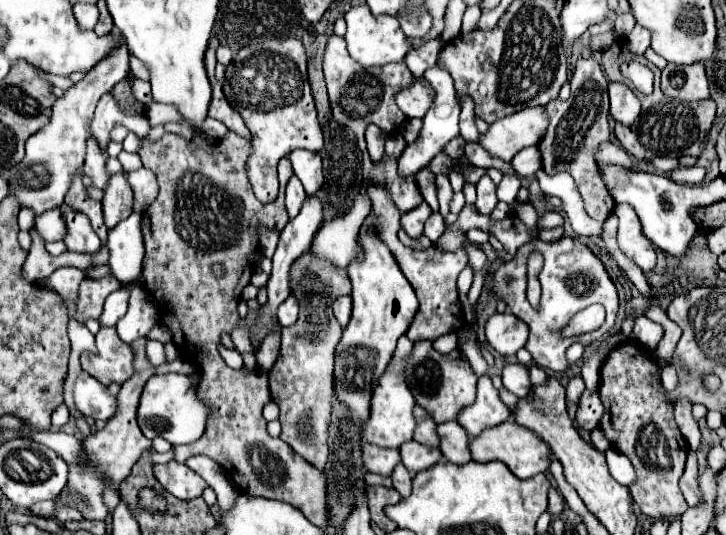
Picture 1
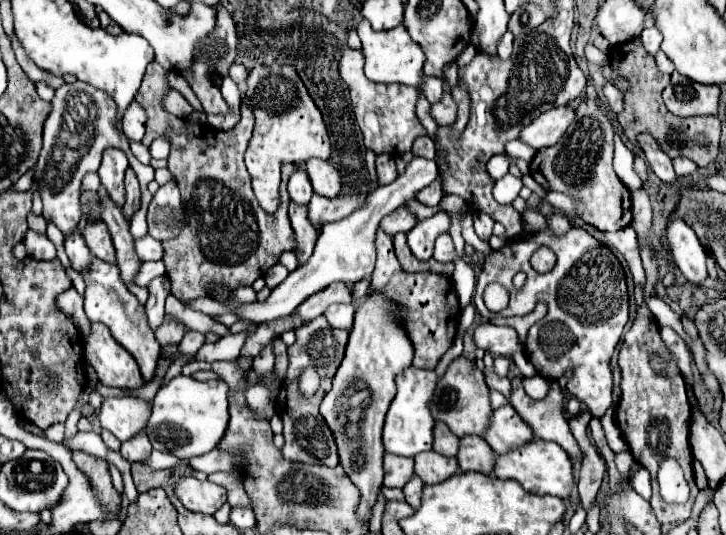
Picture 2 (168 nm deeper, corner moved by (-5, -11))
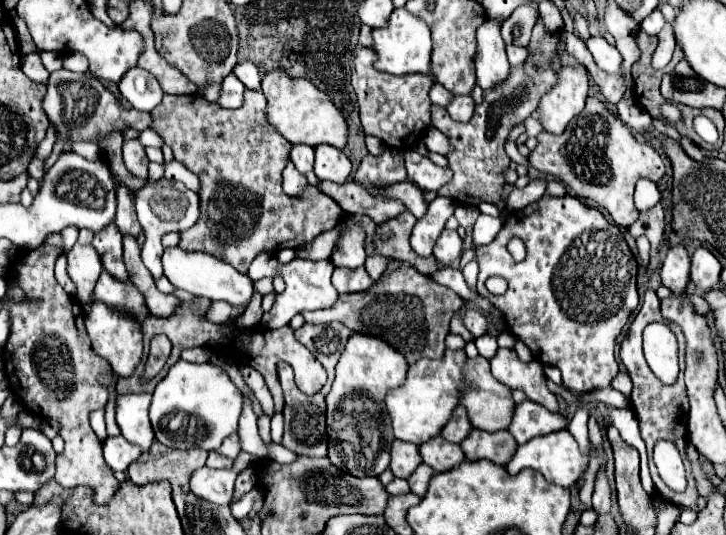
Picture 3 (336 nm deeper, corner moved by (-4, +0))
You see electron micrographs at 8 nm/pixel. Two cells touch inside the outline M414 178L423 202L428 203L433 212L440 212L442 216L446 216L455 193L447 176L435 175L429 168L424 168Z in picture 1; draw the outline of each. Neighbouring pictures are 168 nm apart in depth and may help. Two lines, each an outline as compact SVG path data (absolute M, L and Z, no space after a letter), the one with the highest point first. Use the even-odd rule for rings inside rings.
M424 168L414 178L423 202L428 203L433 212L439 212L436 175L429 168Z
M437 174L437 198L439 202L439 212L442 216L449 213L449 206L454 196L453 188L450 186L450 181L445 174Z

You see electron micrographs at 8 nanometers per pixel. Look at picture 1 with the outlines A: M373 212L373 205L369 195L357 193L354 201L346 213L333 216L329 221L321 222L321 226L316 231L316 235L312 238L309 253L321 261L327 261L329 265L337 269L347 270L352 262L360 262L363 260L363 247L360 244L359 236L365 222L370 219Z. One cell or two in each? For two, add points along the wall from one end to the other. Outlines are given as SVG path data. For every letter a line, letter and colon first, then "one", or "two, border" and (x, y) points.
A: one

